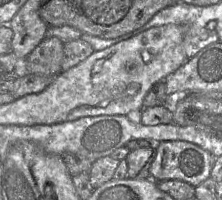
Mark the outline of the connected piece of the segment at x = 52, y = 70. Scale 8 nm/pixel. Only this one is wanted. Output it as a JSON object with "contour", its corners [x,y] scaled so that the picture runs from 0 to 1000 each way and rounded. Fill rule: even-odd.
{"contour":[[[203,185],[117,285],[126,360],[248,385],[279,355],[284,210],[257,185]]]}

